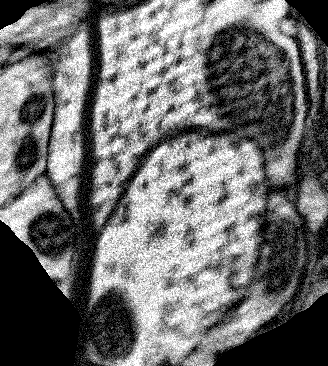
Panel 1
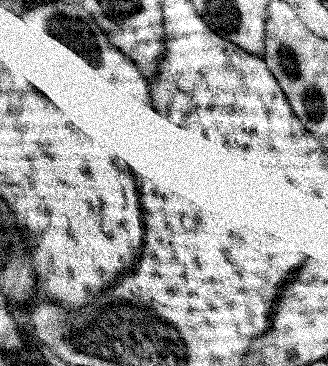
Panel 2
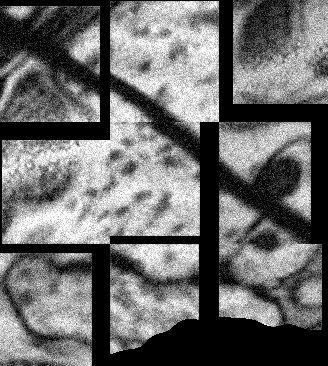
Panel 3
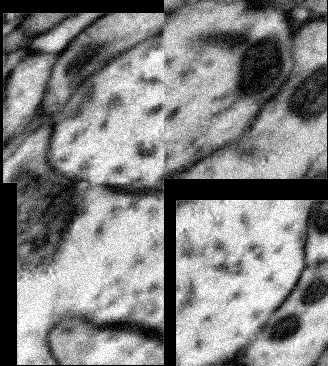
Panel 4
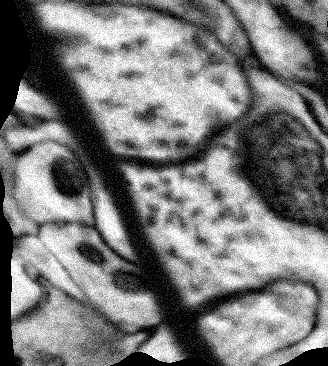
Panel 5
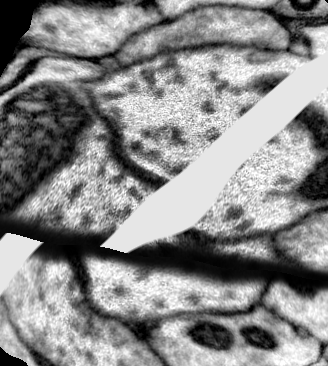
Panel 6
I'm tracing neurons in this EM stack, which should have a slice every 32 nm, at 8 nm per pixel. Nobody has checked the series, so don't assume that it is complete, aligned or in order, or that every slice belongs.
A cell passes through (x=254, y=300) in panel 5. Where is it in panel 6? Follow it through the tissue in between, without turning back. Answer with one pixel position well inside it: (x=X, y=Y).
(x=49, y=309)

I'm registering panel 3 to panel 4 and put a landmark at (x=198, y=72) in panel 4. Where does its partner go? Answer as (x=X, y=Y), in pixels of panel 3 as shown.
(x=187, y=51)

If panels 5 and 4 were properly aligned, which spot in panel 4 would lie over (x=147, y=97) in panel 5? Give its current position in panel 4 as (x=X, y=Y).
(x=141, y=134)

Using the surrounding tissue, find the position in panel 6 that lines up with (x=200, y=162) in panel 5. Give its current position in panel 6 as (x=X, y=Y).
(x=110, y=159)

